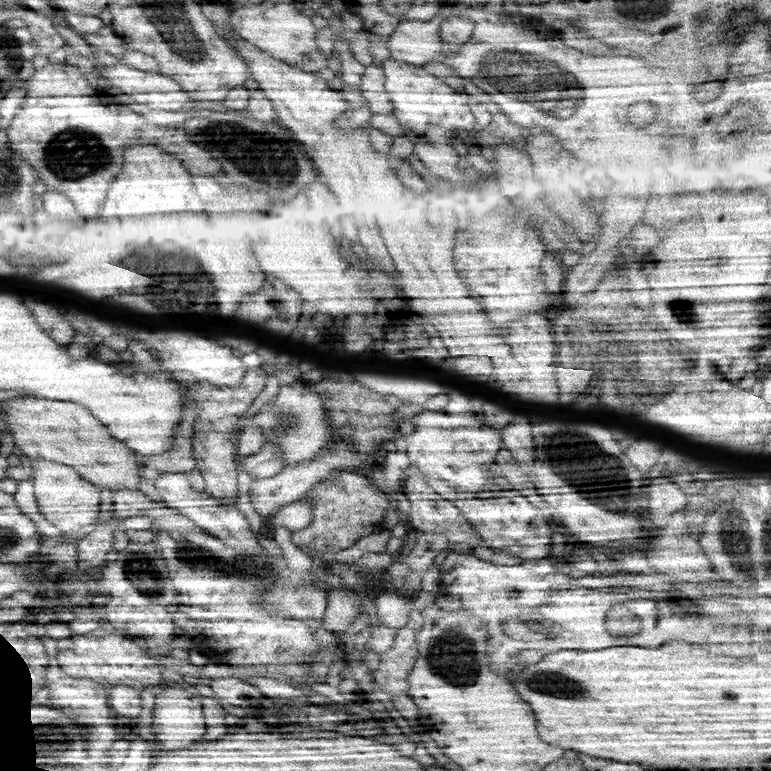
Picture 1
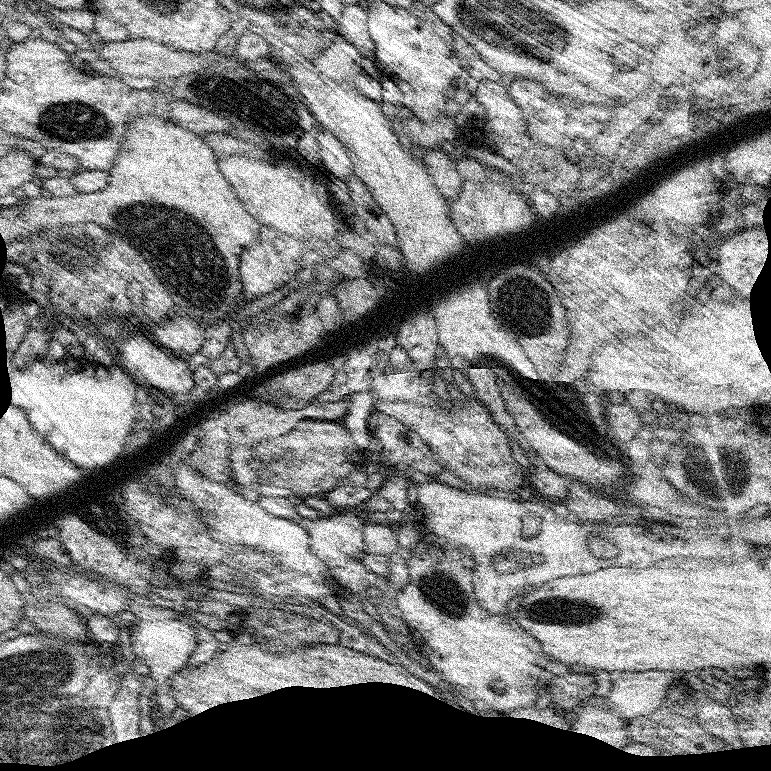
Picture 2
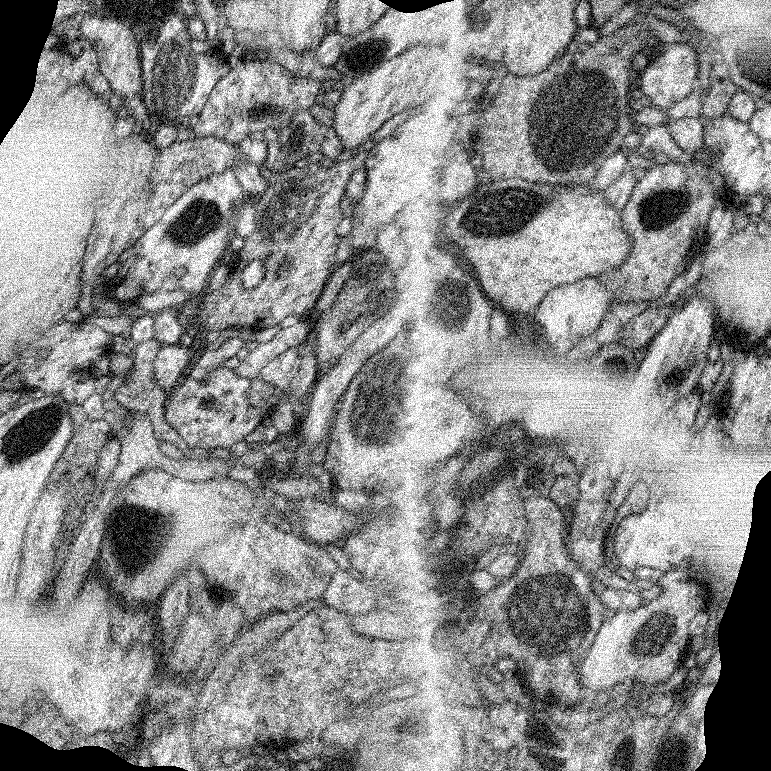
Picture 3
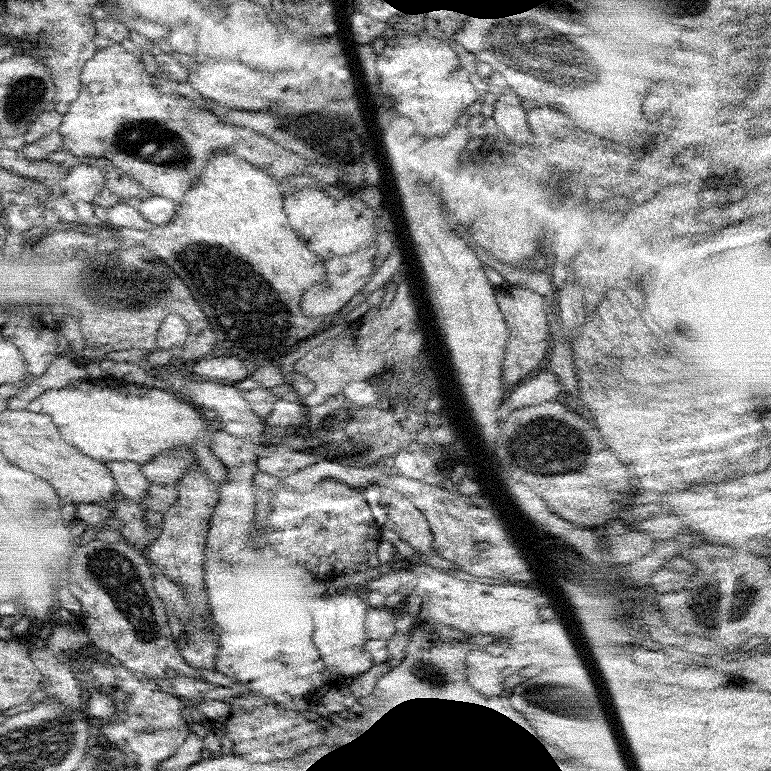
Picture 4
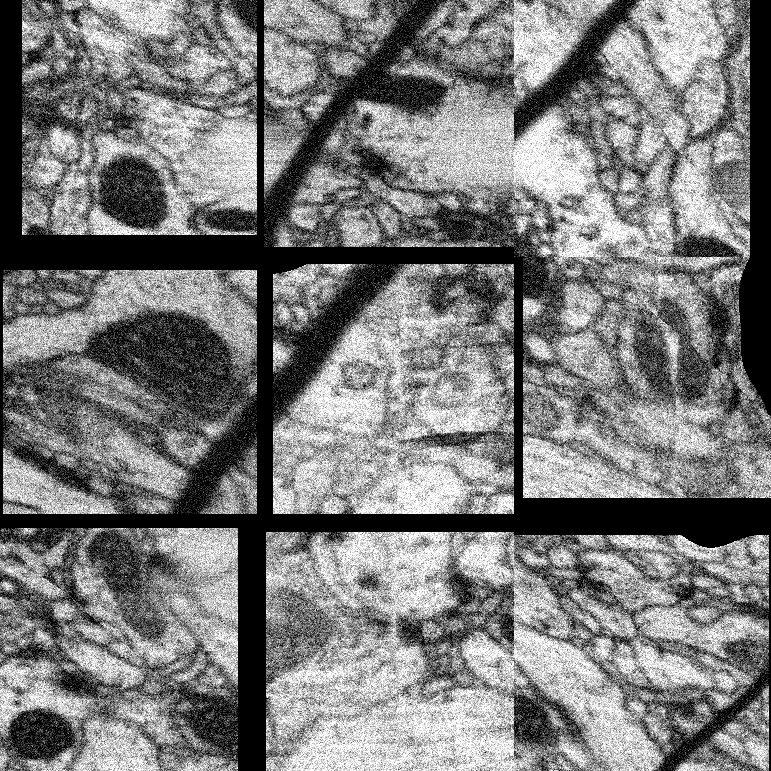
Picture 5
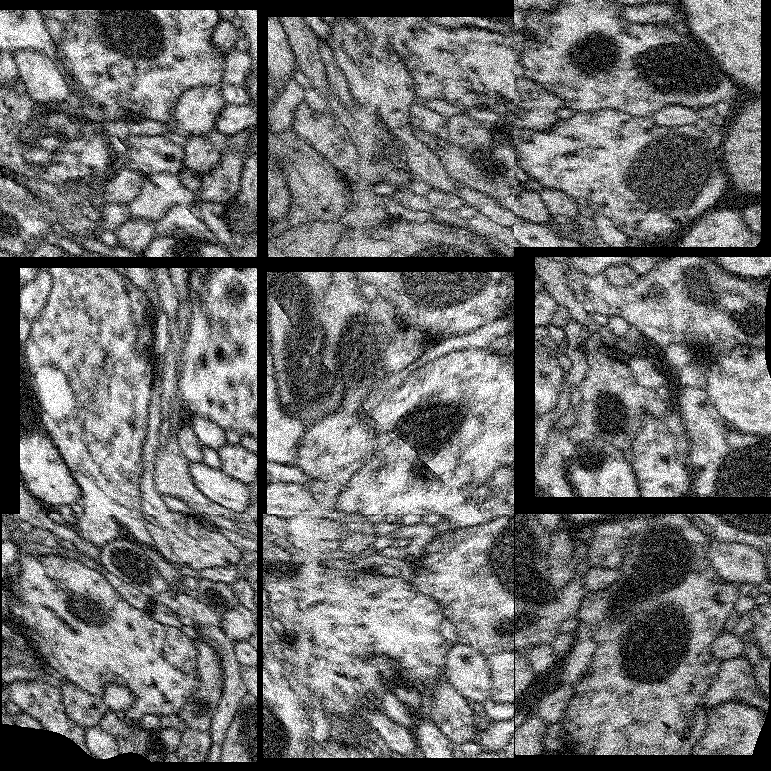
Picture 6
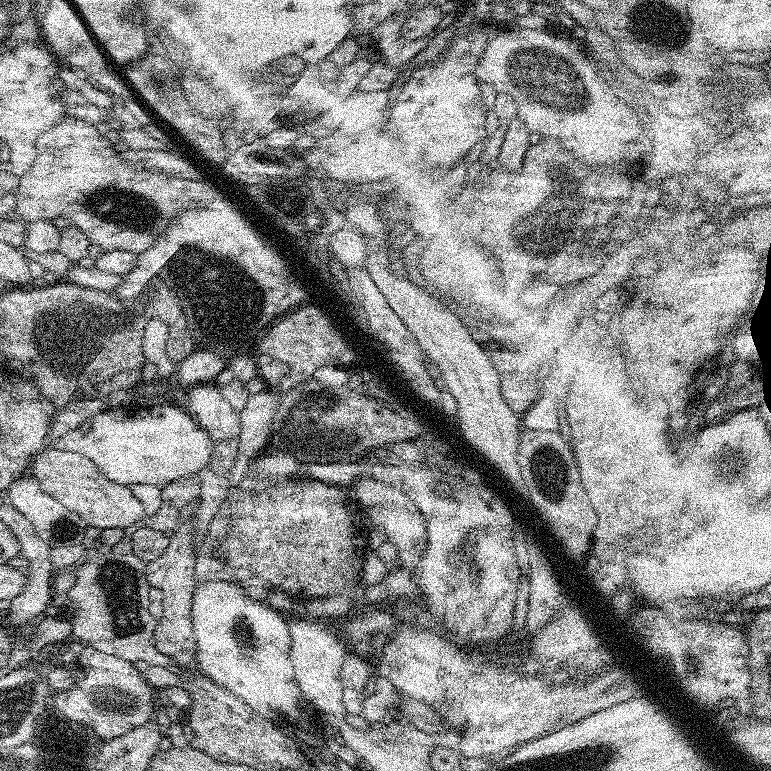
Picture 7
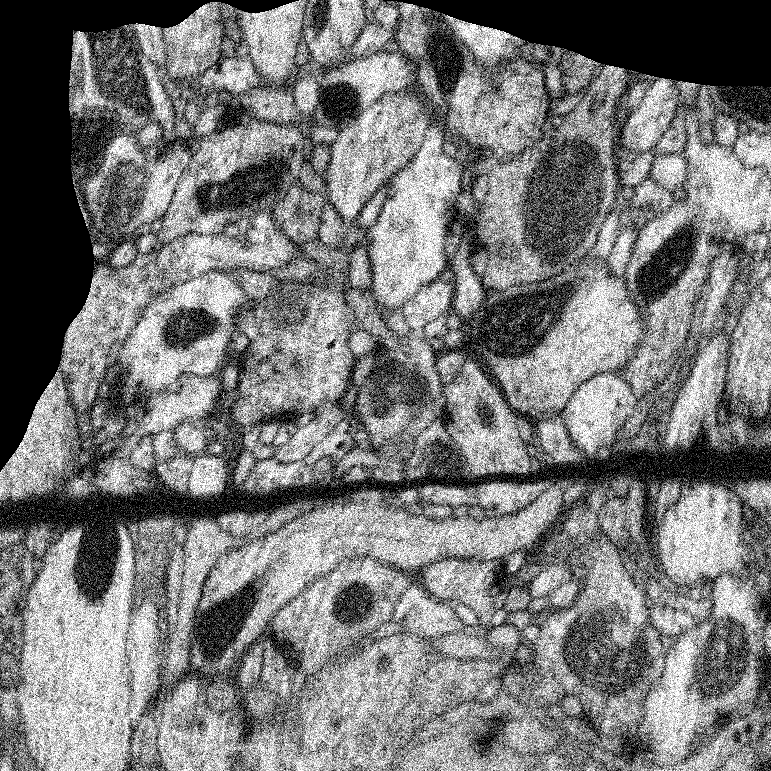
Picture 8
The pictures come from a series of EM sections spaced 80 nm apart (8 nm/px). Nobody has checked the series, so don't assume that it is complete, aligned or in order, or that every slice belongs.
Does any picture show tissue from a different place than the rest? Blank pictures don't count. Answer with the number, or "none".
6

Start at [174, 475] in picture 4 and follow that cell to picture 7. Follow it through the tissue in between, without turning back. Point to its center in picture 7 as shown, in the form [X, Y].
[179, 494]

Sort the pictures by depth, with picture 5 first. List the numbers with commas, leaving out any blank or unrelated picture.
5, 1, 2, 4, 7, 8, 3

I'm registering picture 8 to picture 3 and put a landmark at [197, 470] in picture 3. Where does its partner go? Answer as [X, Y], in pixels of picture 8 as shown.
[266, 527]

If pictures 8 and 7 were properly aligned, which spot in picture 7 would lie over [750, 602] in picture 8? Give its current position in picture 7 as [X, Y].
[500, 45]

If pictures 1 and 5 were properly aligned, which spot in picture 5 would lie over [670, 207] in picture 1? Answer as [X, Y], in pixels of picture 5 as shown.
[363, 476]

